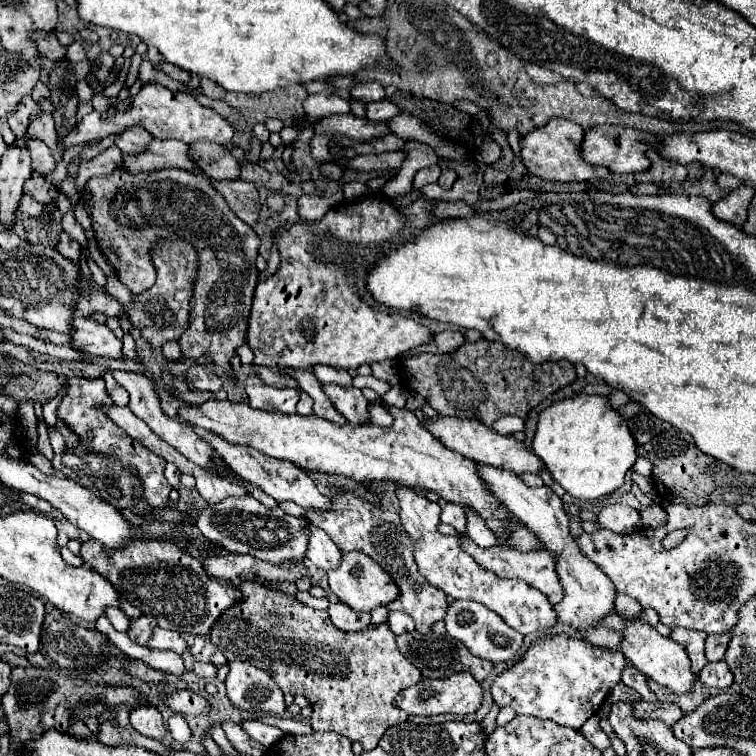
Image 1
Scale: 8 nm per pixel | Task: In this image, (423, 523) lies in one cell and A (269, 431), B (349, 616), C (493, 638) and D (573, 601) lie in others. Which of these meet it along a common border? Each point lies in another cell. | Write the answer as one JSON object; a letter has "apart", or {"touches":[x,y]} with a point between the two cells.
{"A":{"touches":[409,486]},"B":"apart","C":{"touches":[493,611]},"D":{"touches":[555,611]}}

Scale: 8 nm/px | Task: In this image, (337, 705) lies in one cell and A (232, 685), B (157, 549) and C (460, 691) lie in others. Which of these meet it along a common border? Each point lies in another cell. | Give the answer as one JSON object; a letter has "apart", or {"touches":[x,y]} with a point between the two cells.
{"A":{"touches":[261,670]},"B":{"touches":[226,610]},"C":{"touches":[399,693]}}

